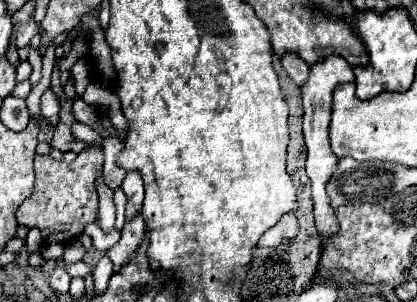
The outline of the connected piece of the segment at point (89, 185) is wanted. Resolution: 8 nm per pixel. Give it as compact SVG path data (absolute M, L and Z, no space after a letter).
M88 146L84 148L74 162L54 160L52 156L36 156L36 186L34 194L26 198L18 212L16 220L20 226L38 228L42 232L44 244L70 244L76 240L86 224L96 222L98 218L98 192L96 192L96 176L100 176L104 164L102 148Z

